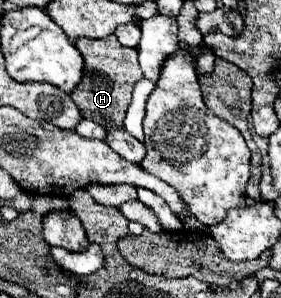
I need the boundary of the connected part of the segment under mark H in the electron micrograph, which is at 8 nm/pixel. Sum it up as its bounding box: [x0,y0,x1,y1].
[71,34,143,128]

